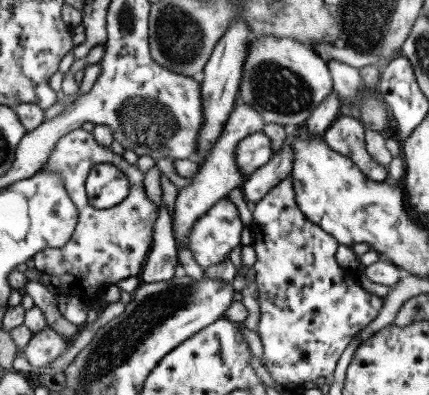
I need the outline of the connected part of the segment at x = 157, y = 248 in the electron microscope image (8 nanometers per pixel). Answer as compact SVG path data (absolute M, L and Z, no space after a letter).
M162 199L156 210L158 215L152 230L151 248L147 253L144 268L138 276L139 282L143 284L169 281L177 274L176 243L171 233L171 219Z

